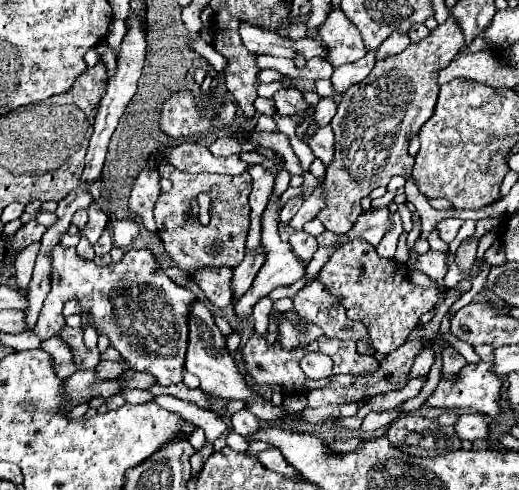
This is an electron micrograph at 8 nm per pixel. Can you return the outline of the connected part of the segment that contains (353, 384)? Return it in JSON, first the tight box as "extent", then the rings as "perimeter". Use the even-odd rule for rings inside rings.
{"extent":[307,340,431,408],"perimeter":[[[409,340],[407,344],[403,344],[401,348],[393,350],[391,354],[387,354],[381,362],[379,362],[379,368],[373,372],[373,374],[359,374],[359,376],[353,376],[353,374],[343,374],[343,376],[335,376],[325,388],[319,388],[319,390],[311,390],[307,394],[307,400],[309,400],[309,406],[315,408],[315,406],[323,406],[323,404],[351,404],[351,402],[363,402],[365,398],[373,398],[377,394],[385,394],[385,392],[391,392],[391,390],[401,390],[407,380],[409,380],[409,370],[413,366],[413,360],[415,356],[423,350],[423,348],[429,348],[431,344],[425,344],[421,340]]]}

